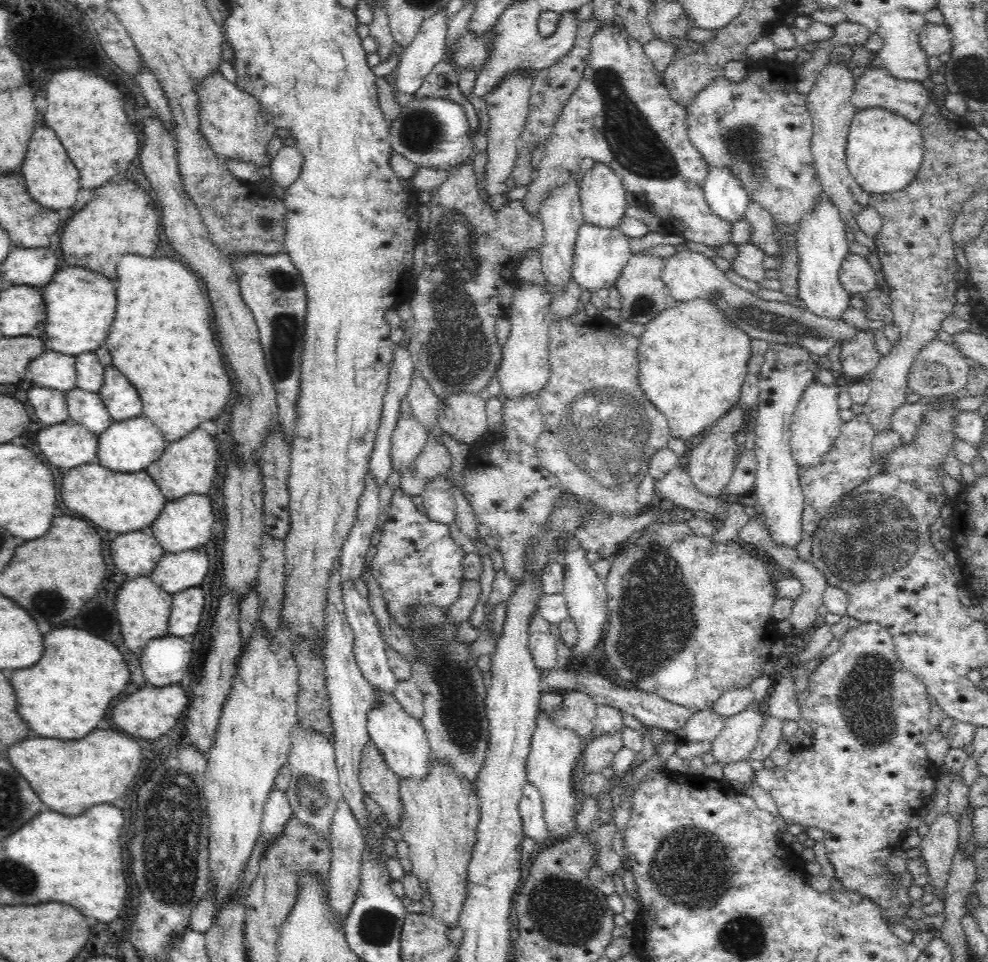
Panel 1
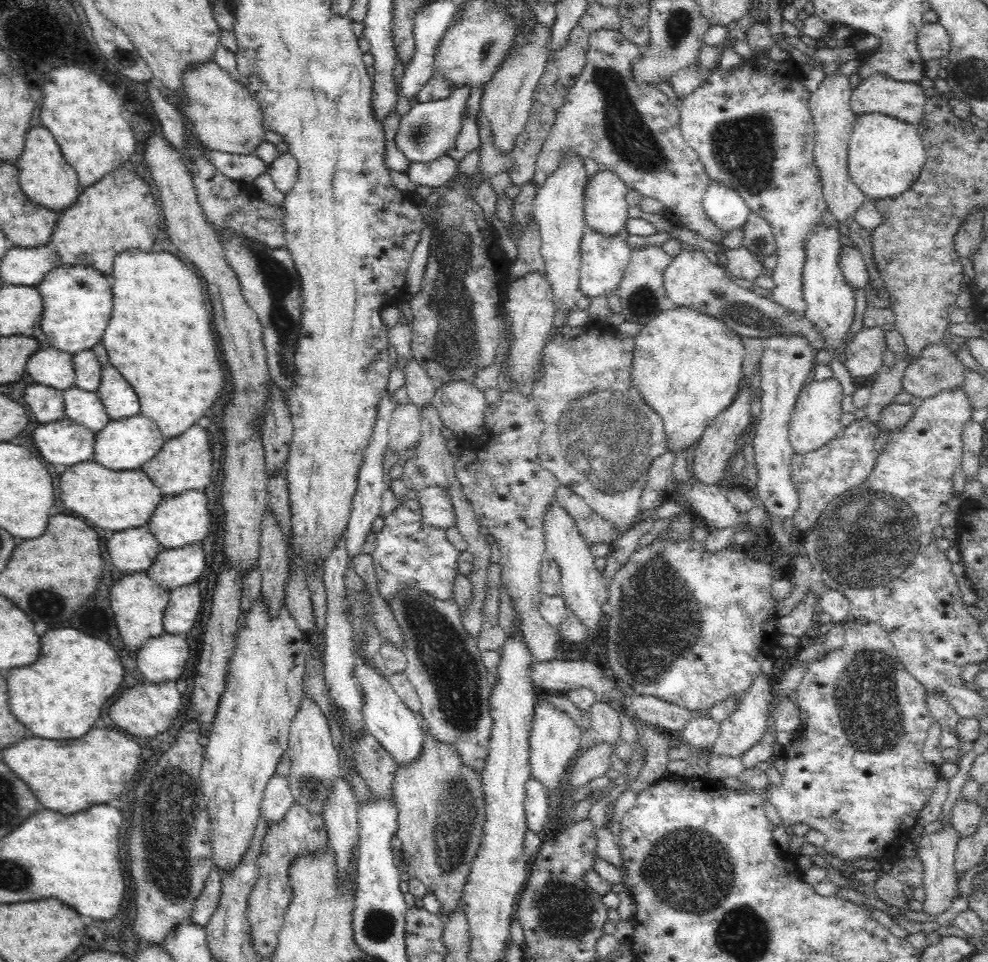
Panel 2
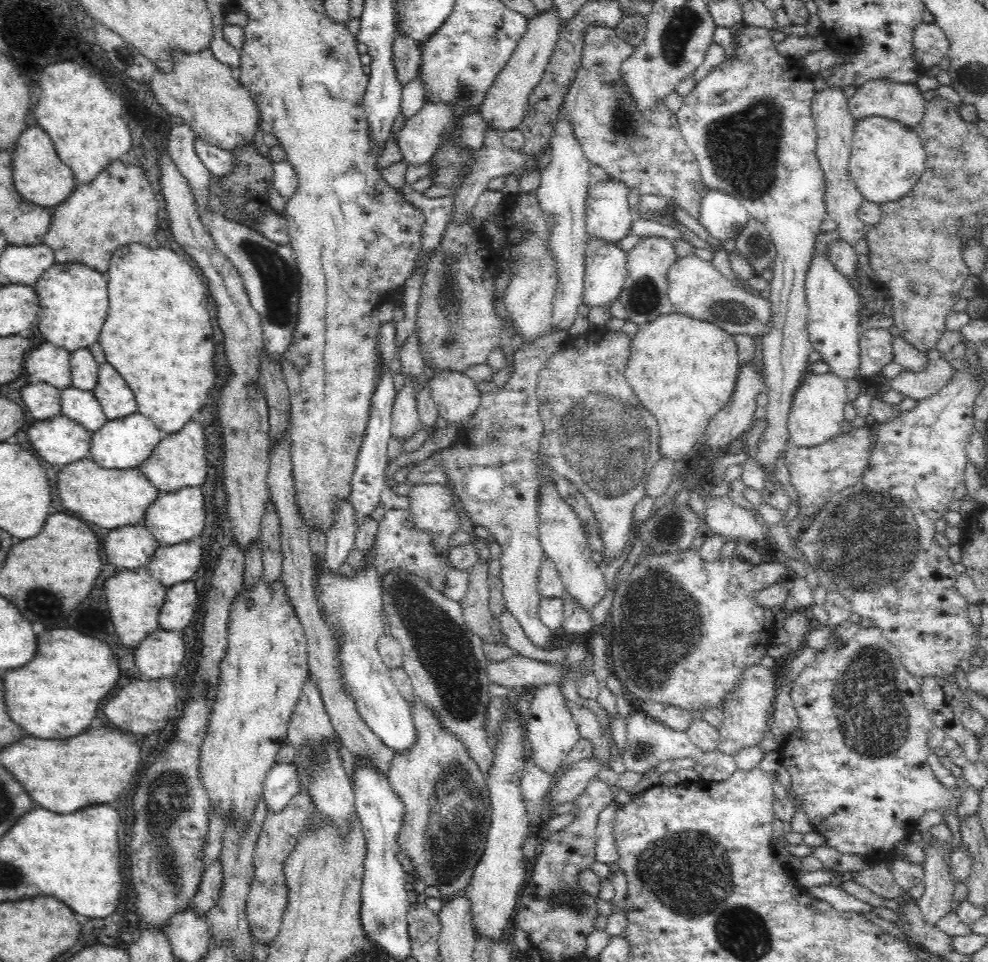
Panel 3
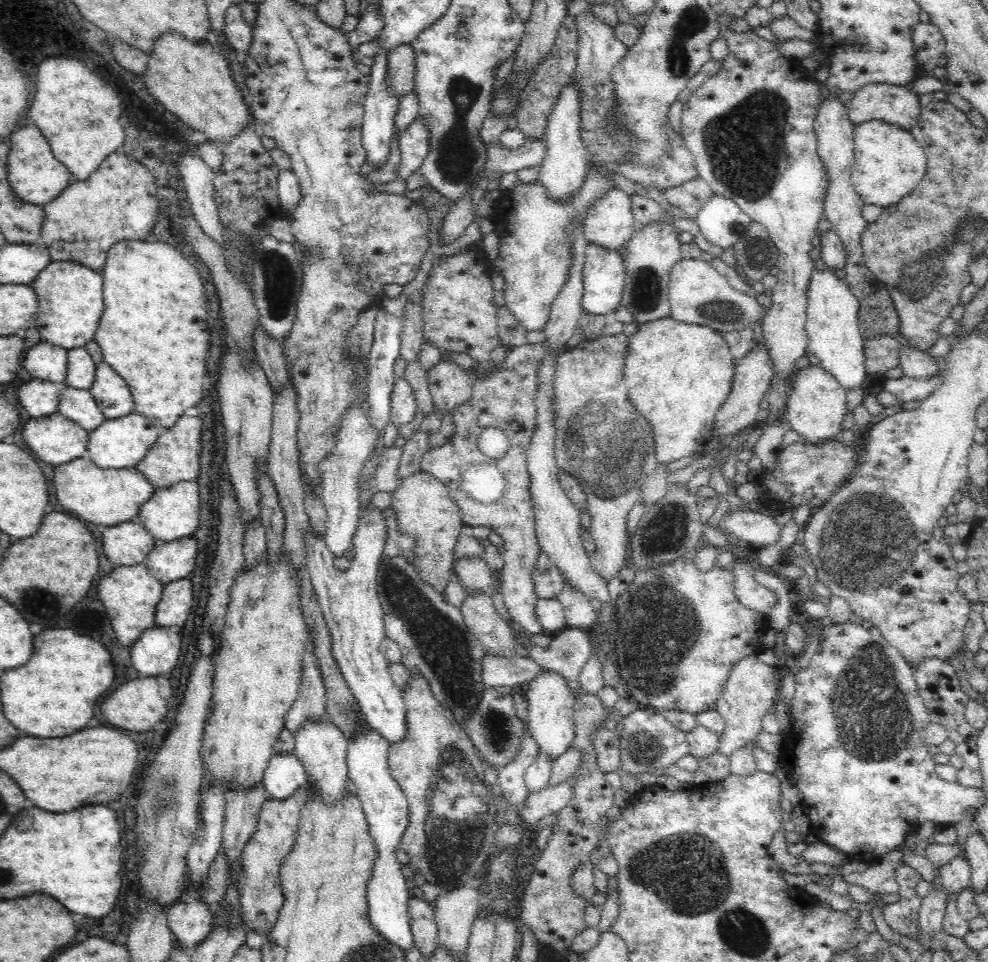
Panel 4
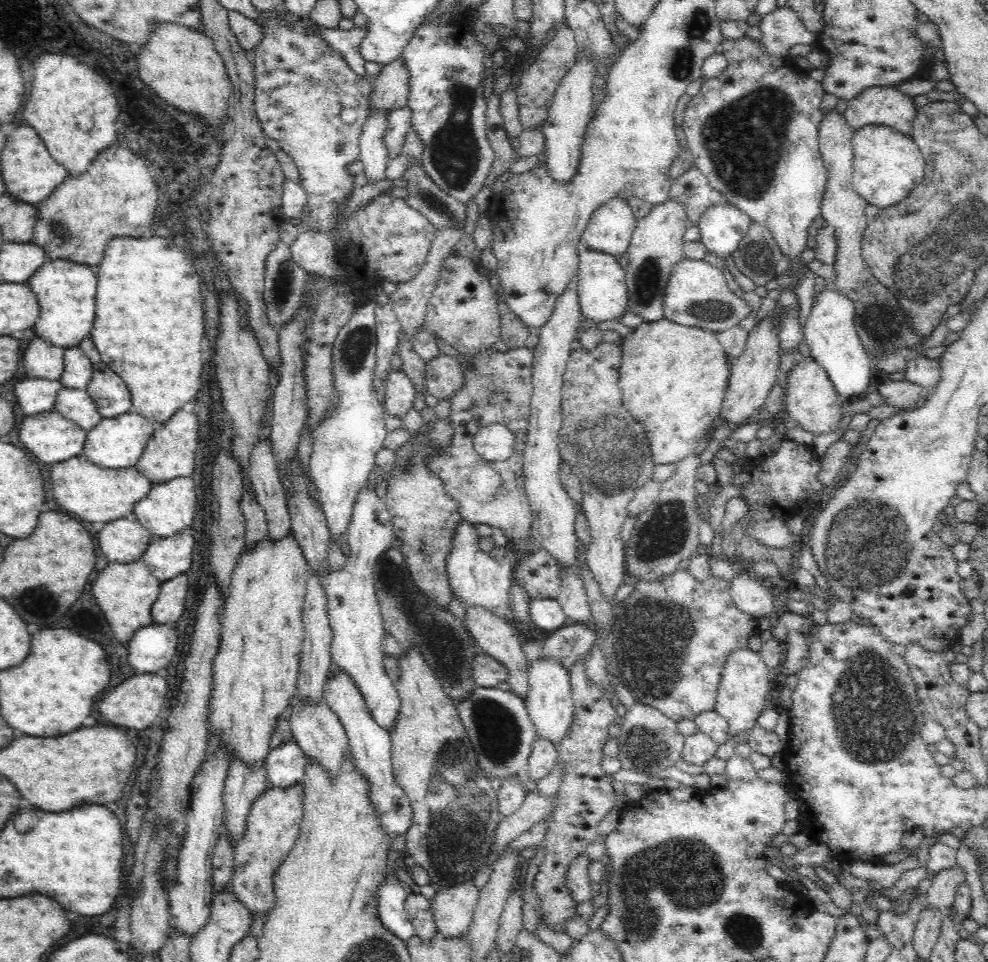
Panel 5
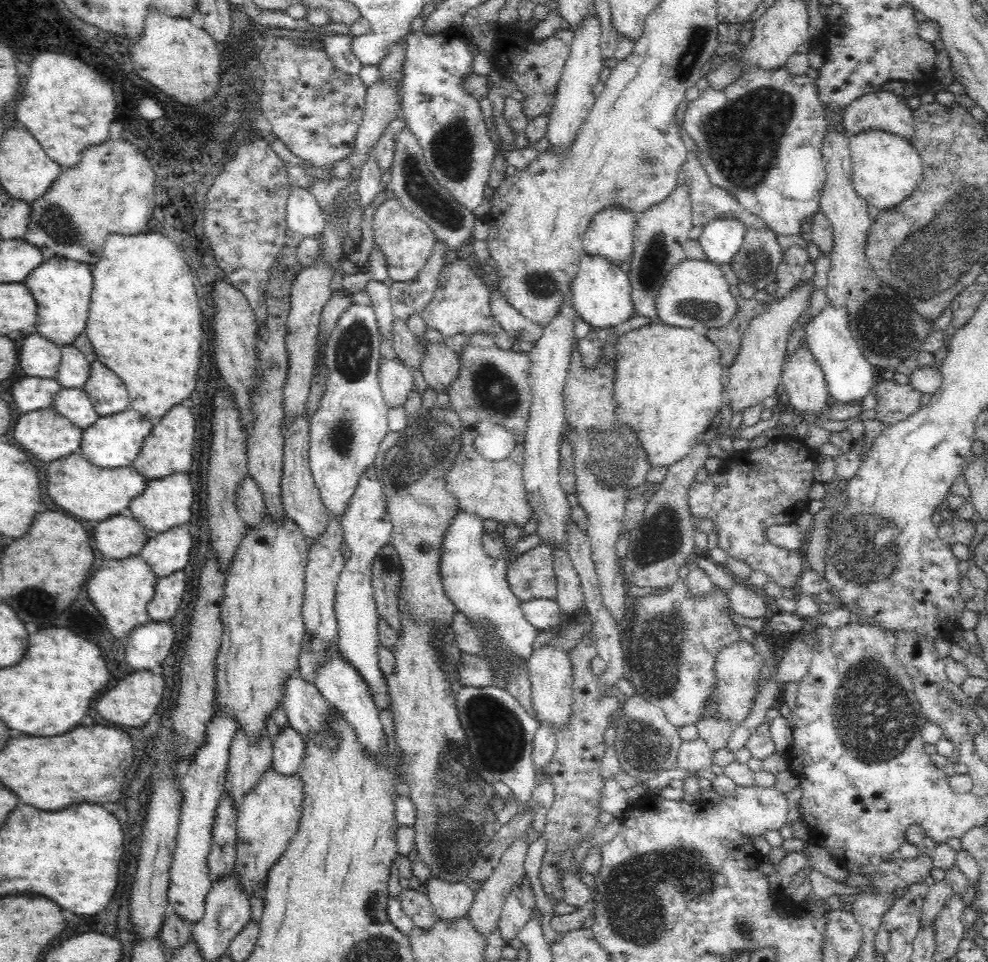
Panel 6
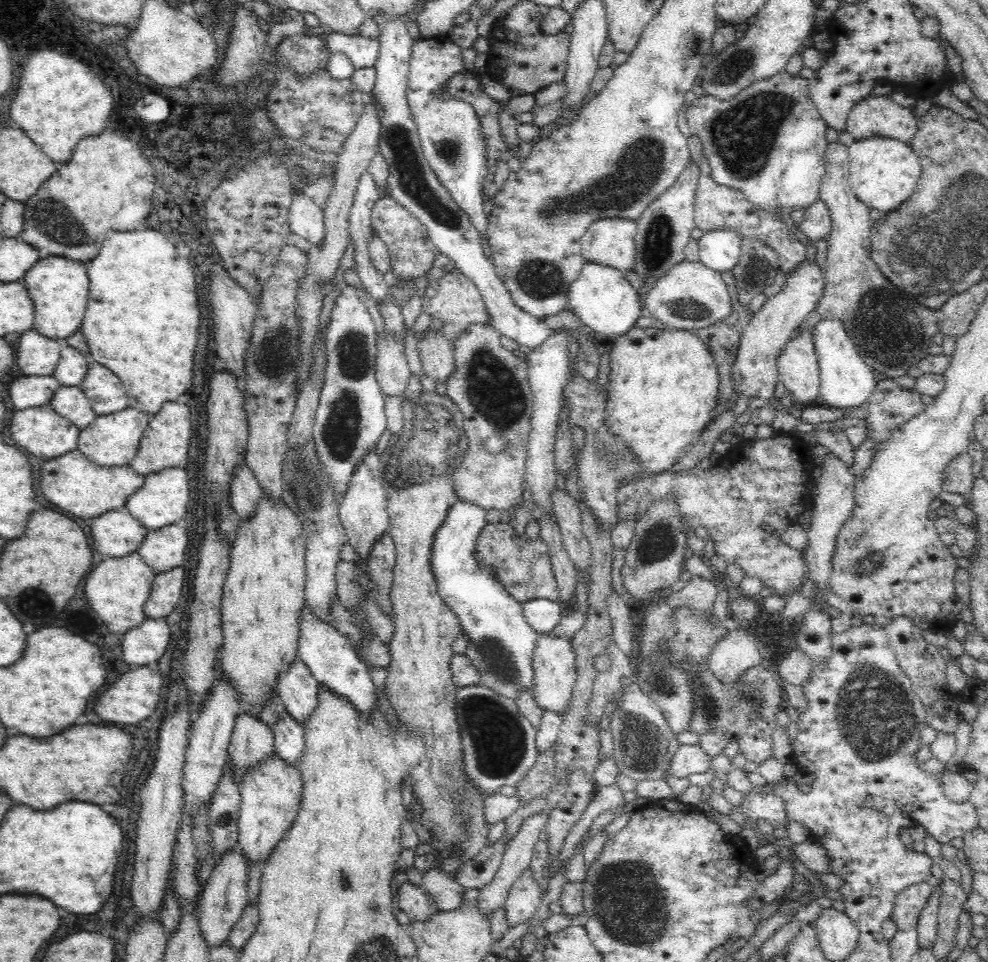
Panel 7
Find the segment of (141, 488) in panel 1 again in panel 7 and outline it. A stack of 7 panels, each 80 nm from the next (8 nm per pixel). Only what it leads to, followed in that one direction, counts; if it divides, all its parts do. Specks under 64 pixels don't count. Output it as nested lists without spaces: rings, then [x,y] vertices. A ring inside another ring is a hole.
[[[78,448],[58,456],[56,460],[48,460],[48,464],[40,468],[40,476],[42,476],[40,480],[42,494],[54,506],[88,520],[96,519],[96,516],[104,515],[104,512],[124,506],[128,498],[144,484],[144,475],[138,474],[130,465],[98,466],[88,461]]]

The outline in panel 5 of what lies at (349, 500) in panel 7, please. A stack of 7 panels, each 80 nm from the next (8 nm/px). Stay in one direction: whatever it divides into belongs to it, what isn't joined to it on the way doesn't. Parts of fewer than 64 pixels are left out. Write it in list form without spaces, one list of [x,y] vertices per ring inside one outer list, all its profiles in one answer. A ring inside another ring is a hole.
[[[366,480],[352,506],[350,522],[344,532],[349,549],[344,568],[335,573],[321,576],[321,584],[327,598],[329,626],[333,630],[332,658],[362,693],[365,704],[372,713],[374,721],[389,734],[395,728],[400,698],[395,685],[383,668],[384,653],[381,647],[382,636],[386,631],[383,625],[380,605],[376,599],[375,580],[372,572],[376,560],[393,542],[393,522],[386,508],[384,498],[375,491],[375,484]]]

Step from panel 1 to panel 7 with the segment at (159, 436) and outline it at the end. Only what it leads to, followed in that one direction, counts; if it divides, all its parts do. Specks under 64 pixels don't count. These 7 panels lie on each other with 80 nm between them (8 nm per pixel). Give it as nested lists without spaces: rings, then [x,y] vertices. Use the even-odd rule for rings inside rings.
[[[128,406],[124,410],[110,415],[97,416],[92,424],[81,430],[77,439],[77,448],[88,461],[104,467],[122,467],[129,465],[136,457],[140,438],[147,430],[151,415]]]

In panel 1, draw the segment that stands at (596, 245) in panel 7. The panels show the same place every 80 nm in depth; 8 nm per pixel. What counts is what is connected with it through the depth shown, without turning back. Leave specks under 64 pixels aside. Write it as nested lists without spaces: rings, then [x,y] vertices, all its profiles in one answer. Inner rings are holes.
[[[595,161],[594,167],[582,176],[580,181],[580,201],[584,221],[596,228],[619,228],[620,222],[625,217],[627,208],[626,189],[622,180],[607,164]]]

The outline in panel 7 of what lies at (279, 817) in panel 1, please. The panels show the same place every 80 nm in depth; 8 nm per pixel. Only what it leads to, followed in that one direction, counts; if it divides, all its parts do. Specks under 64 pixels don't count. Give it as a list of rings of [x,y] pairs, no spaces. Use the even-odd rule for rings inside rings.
[[[284,708],[278,722],[271,729],[273,733],[273,750],[286,764],[294,764],[304,748],[304,730],[302,724]]]

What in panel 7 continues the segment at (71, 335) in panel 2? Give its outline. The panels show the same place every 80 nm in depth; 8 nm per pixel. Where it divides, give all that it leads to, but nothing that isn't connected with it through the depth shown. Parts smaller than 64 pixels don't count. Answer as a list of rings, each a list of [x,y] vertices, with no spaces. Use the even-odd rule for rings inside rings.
[[[48,256],[39,258],[22,276],[22,283],[35,306],[33,329],[36,332],[62,342],[79,330],[87,308],[89,280],[86,265],[85,262],[61,256]]]

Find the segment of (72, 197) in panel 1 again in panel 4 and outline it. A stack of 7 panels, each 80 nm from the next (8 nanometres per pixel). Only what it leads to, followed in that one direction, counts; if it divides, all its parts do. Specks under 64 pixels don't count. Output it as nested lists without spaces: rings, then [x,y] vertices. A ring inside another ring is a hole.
[[[29,124],[20,127],[8,136],[8,156],[7,156],[7,182],[9,188],[24,203],[30,206],[42,207],[51,203],[56,196],[59,196],[70,180],[70,172],[56,157],[52,154],[50,145],[46,137],[40,134],[37,126]]]

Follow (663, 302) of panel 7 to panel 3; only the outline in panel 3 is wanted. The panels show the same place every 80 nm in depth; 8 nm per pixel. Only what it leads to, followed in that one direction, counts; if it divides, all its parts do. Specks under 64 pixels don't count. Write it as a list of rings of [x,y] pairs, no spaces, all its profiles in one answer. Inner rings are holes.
[[[698,256],[679,258],[669,268],[667,281],[667,295],[674,313],[684,316],[684,312],[692,312],[692,316],[700,316],[700,321],[715,324],[732,336],[764,336],[769,332],[769,323],[772,320],[770,300],[755,296],[742,287],[730,283],[716,270],[711,261],[706,262]]]

